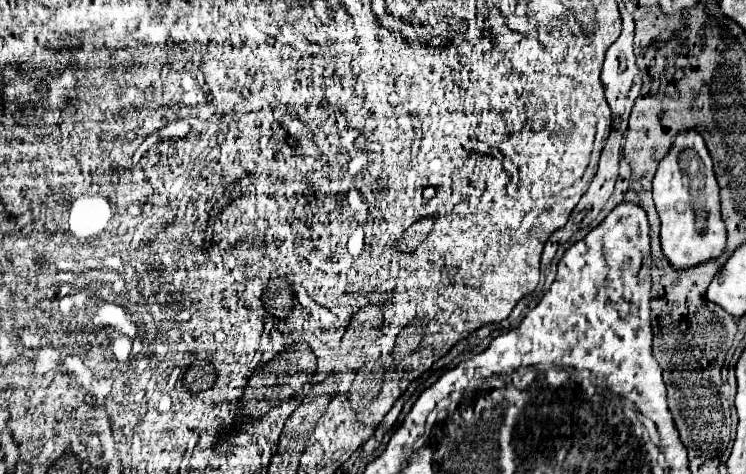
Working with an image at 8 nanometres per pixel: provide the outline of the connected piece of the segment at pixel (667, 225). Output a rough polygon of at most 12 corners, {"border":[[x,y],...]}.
{"border":[[676,133],[652,193],[676,269],[722,253],[712,157]]}

